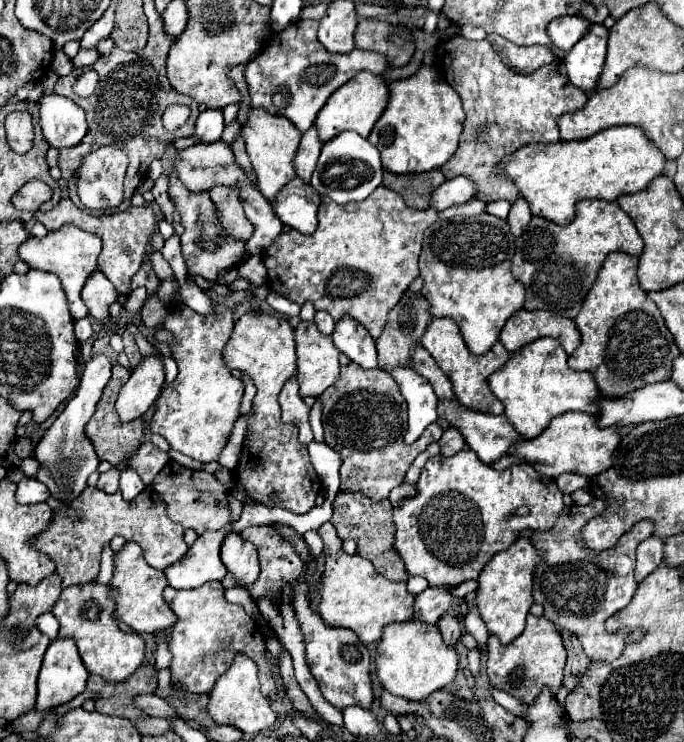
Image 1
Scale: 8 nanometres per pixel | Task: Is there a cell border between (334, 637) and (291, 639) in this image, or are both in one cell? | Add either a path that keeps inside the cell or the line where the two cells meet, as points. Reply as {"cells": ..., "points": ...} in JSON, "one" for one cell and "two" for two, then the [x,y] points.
{"cells":"two","points":[[294,600],[299,629],[302,630],[303,639],[306,642],[304,646],[305,661],[311,670],[312,676],[315,678]]}

